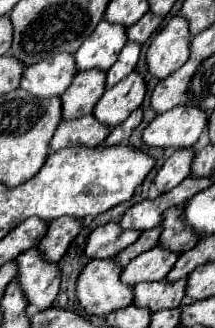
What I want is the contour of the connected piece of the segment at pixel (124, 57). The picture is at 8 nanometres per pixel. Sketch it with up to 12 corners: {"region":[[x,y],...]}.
{"region":[[127,43],[107,71],[105,89],[125,79],[139,59],[141,45]]}

